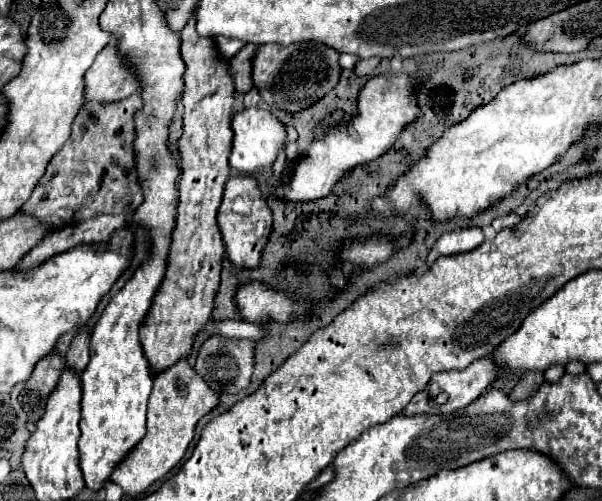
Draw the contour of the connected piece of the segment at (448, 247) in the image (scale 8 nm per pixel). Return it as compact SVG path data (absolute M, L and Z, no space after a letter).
M461 226L451 232L445 232L429 252L427 264L433 264L439 256L447 254L457 254L457 252L469 252L475 246L479 246L485 240L483 228L481 226Z

